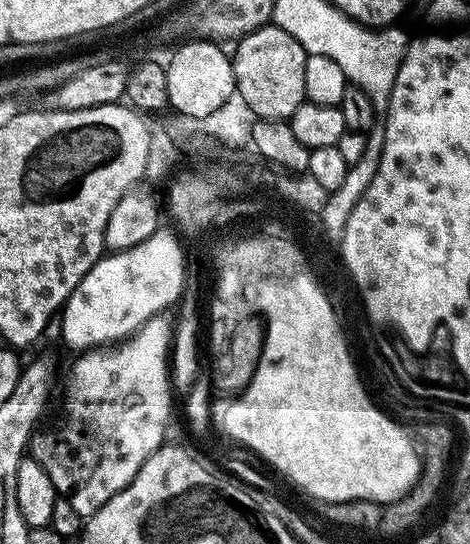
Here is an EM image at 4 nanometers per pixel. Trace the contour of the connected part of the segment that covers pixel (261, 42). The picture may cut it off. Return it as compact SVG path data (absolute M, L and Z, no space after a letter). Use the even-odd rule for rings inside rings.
M267 22L255 32L247 32L237 41L238 49L232 52L234 87L242 103L260 120L289 121L290 116L306 100L304 90L304 62L307 52L288 30L280 30Z

